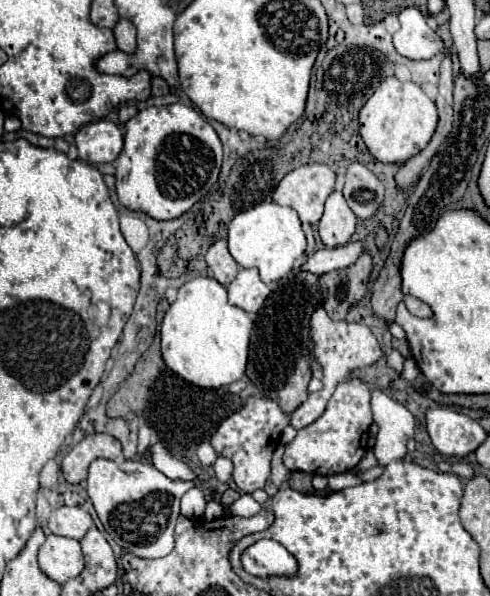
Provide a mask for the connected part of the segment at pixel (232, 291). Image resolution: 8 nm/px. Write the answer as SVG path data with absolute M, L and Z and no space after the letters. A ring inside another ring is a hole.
M241 269L237 279L227 287L227 293L231 305L255 315L263 307L271 289L259 279L257 269Z

